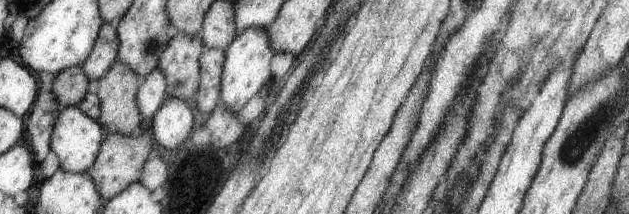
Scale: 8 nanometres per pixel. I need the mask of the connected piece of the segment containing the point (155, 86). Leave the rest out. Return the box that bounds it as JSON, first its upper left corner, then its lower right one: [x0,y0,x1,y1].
[137,67,168,118]

